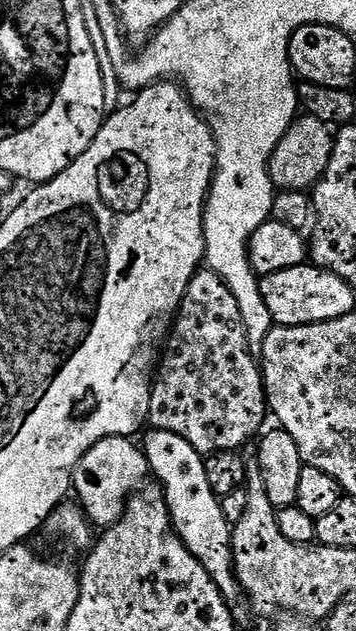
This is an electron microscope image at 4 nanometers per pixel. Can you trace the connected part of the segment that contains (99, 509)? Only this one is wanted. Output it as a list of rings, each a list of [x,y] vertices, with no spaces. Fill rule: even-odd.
[[[130,437],[101,440],[83,454],[74,468],[73,494],[79,497],[78,505],[92,527],[106,528],[119,521],[131,495],[148,481],[147,457],[136,443],[134,446],[131,442],[134,441]]]

